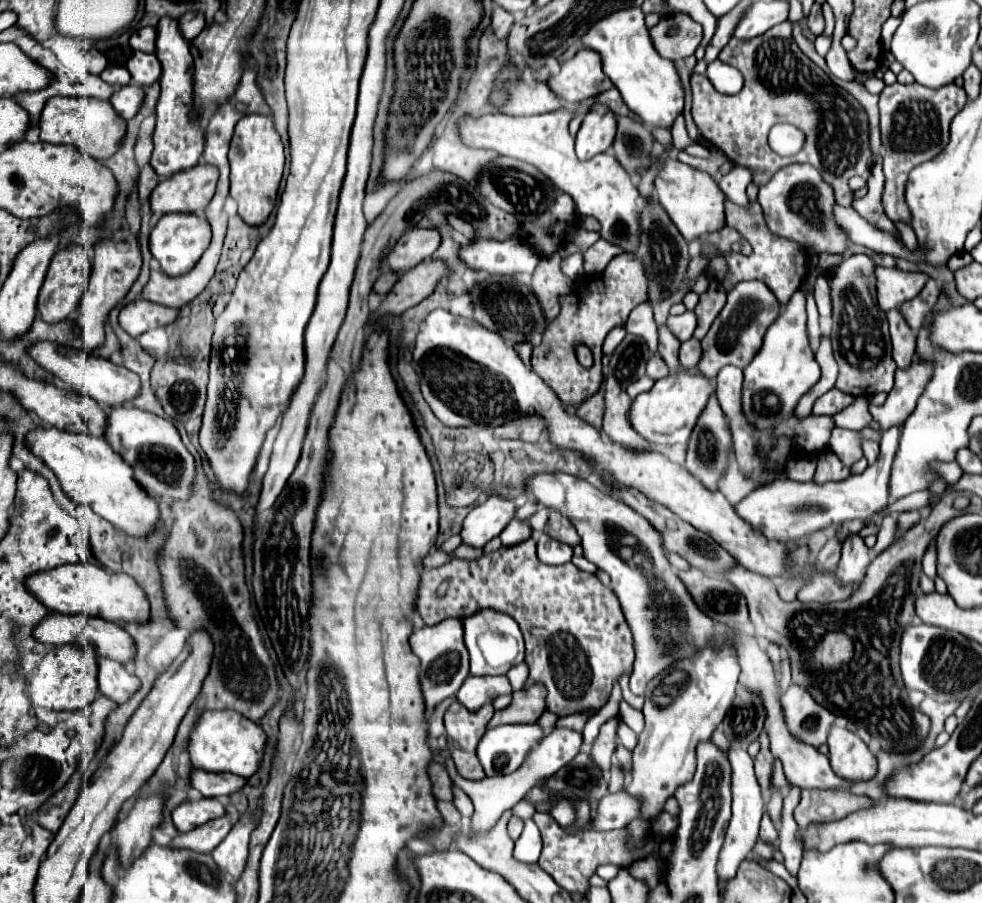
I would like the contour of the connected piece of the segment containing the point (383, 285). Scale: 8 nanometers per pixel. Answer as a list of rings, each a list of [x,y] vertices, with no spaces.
[[[392,273],[392,275],[380,275],[380,277],[376,279],[372,291],[378,293],[378,295],[386,295],[386,293],[392,289],[392,285],[396,283],[396,279],[398,279],[398,275],[394,275],[394,273]]]

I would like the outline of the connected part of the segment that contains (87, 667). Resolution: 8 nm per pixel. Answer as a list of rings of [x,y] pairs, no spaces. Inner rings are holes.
[[[70,645],[54,647],[42,657],[36,671],[28,679],[26,695],[32,705],[50,711],[76,711],[94,701],[98,691],[96,681],[96,655],[94,649],[78,649]]]

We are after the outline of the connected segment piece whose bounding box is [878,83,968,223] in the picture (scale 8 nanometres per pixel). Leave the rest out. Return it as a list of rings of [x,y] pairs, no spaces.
[[[894,83],[880,93],[880,137],[884,147],[884,175],[886,187],[882,195],[882,207],[890,221],[910,223],[910,211],[904,201],[904,185],[910,169],[934,159],[948,143],[950,119],[964,107],[966,91],[956,85],[944,89],[924,89],[922,85]]]

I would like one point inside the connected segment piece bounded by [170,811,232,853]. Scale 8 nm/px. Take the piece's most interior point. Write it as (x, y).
(204, 838)

